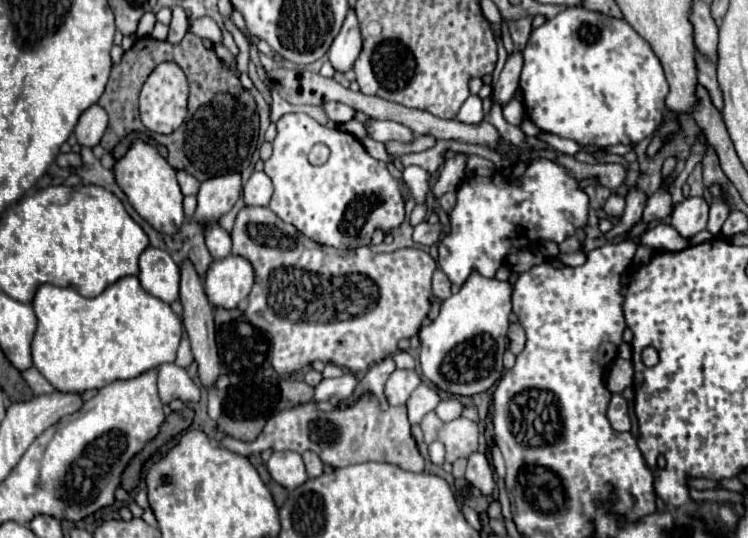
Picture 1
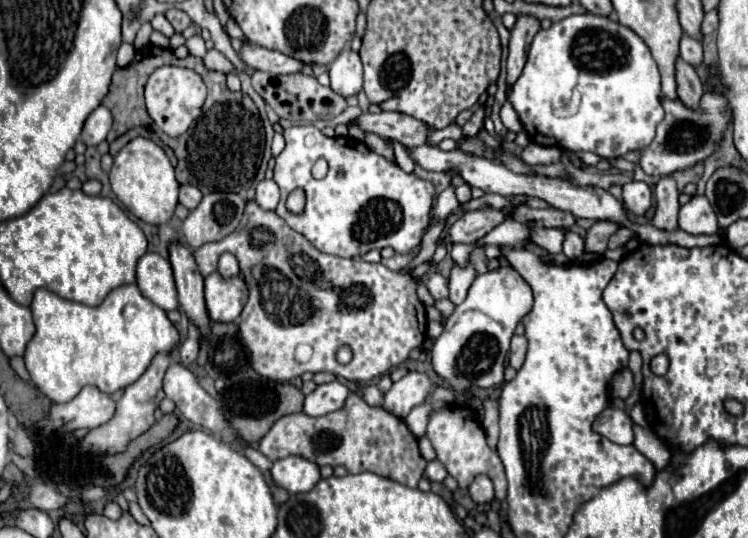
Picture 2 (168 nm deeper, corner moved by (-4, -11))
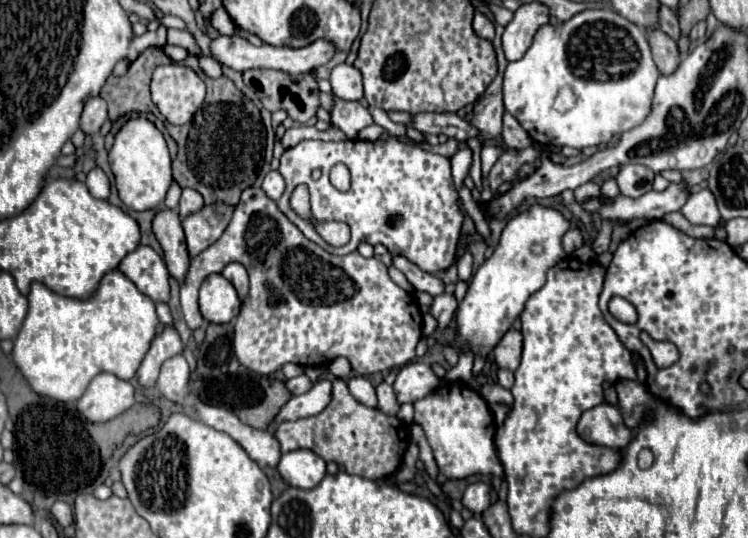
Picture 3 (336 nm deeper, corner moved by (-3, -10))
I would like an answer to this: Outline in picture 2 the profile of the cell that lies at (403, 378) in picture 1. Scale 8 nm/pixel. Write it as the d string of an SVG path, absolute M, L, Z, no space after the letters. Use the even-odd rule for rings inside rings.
M407 372L399 382L391 386L385 394L383 408L393 412L399 418L405 418L415 406L423 404L427 394L431 392L431 380L421 372Z

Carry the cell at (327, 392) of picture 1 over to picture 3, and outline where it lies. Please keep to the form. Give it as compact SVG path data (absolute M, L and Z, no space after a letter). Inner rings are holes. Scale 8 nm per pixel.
M320 379L314 383L314 387L308 393L292 397L276 417L276 423L280 421L296 421L302 417L318 415L326 409L326 405L332 401L332 383L328 379Z

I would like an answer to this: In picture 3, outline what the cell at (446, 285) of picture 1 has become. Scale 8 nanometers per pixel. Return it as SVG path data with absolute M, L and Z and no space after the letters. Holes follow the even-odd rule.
M394 257L394 267L400 269L400 271L408 277L408 281L414 285L414 289L426 291L426 293L430 293L432 297L444 293L444 287L446 287L446 285L444 285L444 281L442 281L440 277L418 269L418 267L416 267L414 263L410 263L408 259L404 259L404 257Z

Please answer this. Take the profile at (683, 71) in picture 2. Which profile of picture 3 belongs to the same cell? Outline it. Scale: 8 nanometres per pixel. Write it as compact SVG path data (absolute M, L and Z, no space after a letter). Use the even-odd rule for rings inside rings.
M660 29L648 31L648 41L650 41L654 63L656 63L658 71L662 75L672 75L682 63L678 43L674 39L668 39L668 35L664 35L664 31L660 31Z

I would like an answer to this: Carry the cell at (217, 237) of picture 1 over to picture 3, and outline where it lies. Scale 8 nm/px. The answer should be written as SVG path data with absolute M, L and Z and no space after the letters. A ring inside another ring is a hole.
M228 263L222 271L222 275L236 287L240 299L244 299L244 295L248 293L248 273L240 263Z

